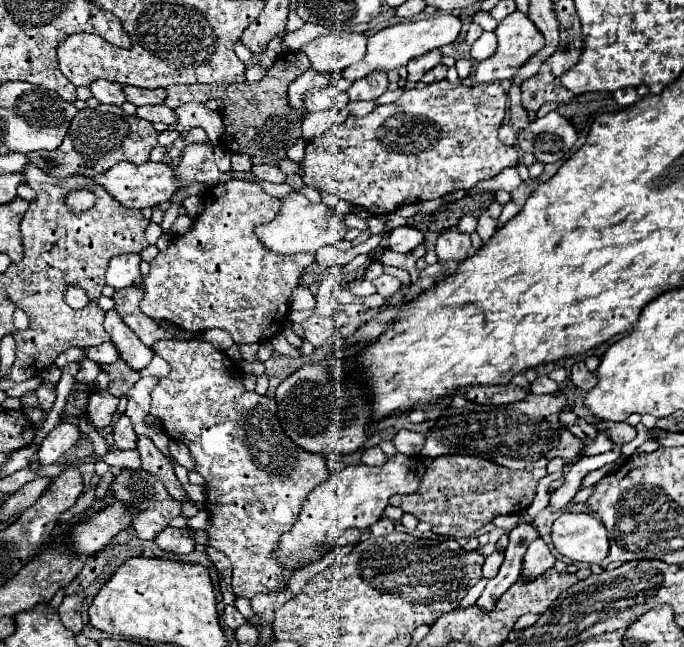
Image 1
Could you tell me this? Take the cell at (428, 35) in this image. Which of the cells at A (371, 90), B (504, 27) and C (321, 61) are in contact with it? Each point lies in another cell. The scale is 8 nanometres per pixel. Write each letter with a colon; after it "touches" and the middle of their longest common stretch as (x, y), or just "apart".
A: touches (369, 73)
B: apart
C: touches (360, 60)

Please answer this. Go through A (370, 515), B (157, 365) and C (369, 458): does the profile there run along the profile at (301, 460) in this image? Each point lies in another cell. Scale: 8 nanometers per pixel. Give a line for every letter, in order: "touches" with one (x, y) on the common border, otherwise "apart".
A: touches (295, 522)
B: touches (167, 364)
C: apart

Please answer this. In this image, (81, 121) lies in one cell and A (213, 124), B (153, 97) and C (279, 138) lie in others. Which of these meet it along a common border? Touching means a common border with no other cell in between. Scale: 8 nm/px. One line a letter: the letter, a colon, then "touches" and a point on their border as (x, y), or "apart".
A: touches (177, 117)
B: touches (151, 104)
C: touches (168, 106)

